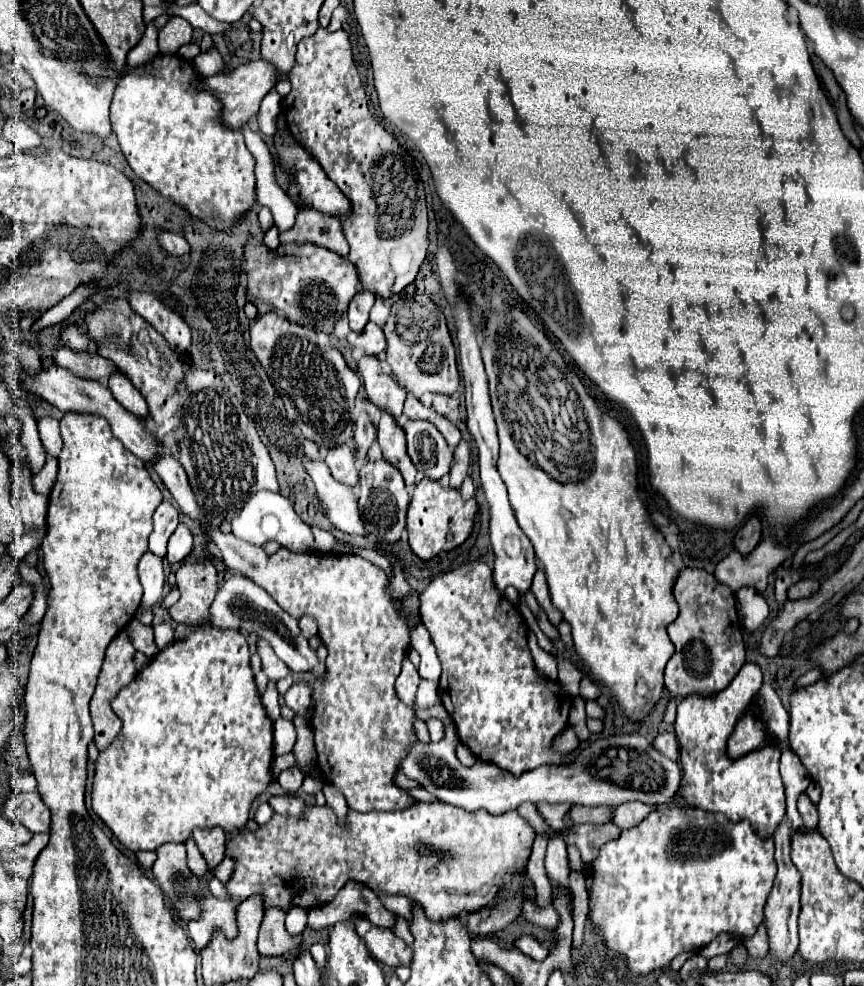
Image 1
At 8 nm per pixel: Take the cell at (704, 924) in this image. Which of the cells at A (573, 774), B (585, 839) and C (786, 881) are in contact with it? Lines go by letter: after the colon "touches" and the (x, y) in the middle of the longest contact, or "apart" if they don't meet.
A: touches (663, 806)
B: touches (604, 844)
C: touches (774, 876)

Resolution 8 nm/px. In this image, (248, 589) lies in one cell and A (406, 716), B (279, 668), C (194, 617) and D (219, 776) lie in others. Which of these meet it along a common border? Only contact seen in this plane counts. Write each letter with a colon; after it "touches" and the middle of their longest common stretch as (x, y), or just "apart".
A: touches (268, 595)
B: touches (276, 653)
C: touches (212, 604)
D: touches (224, 628)

